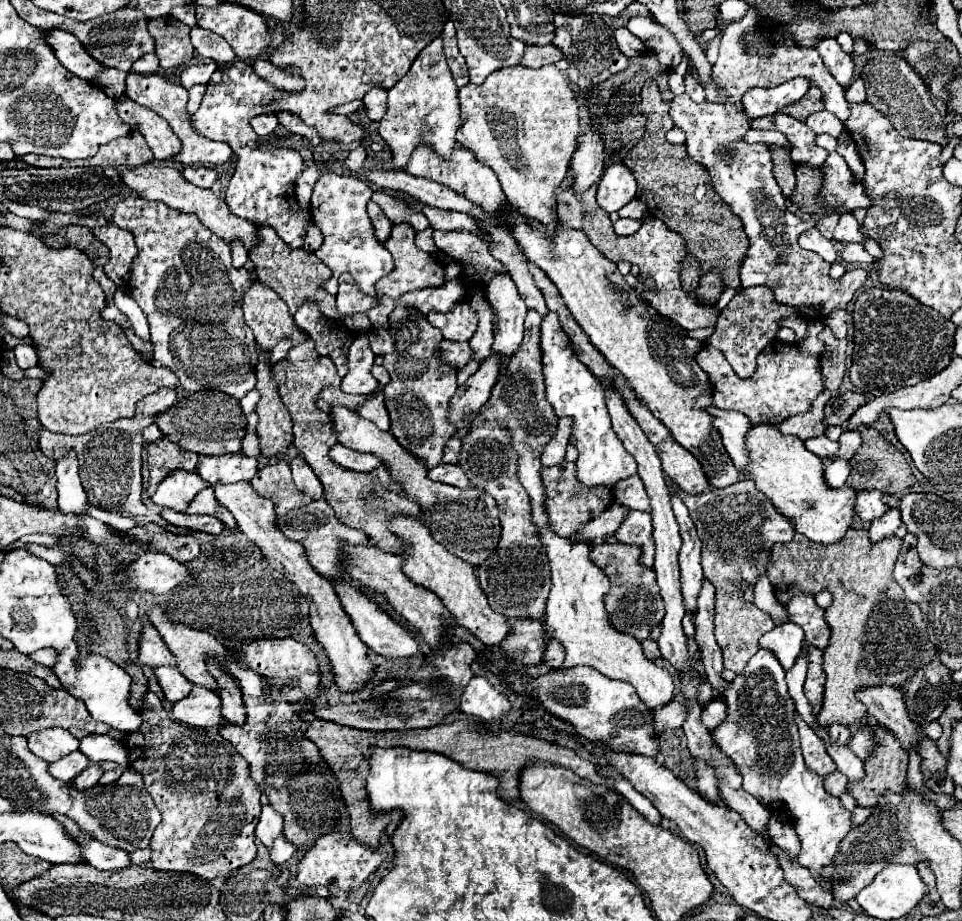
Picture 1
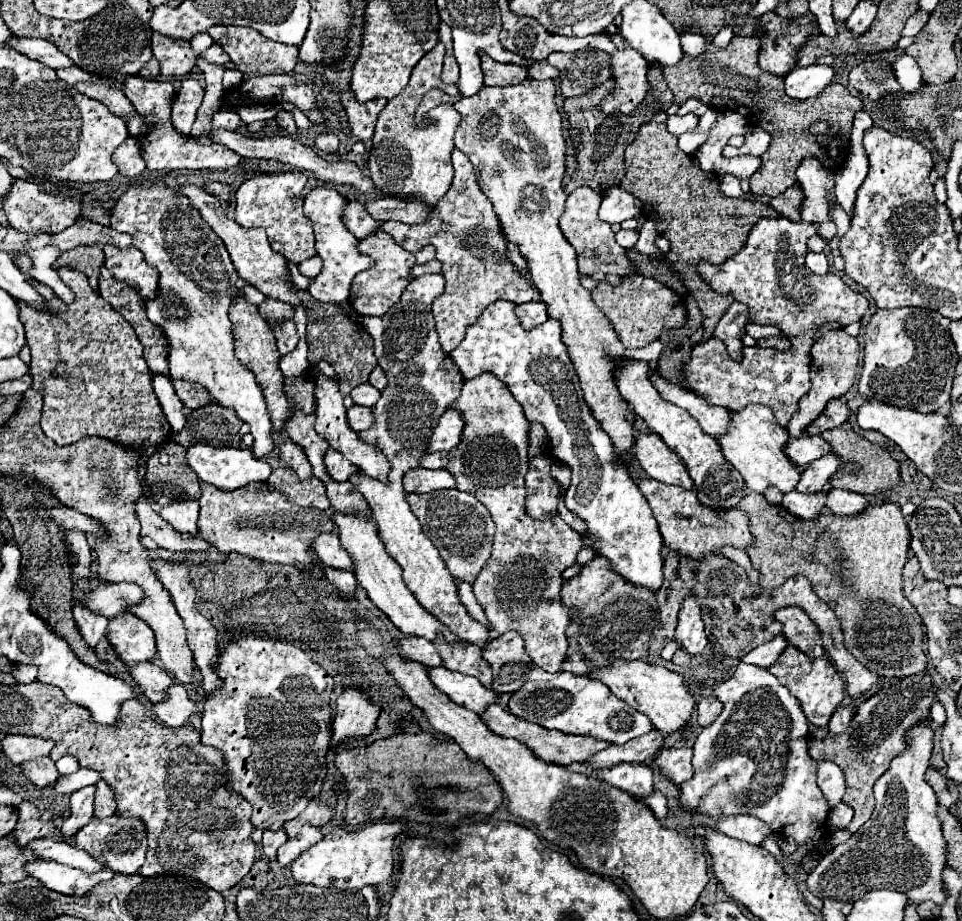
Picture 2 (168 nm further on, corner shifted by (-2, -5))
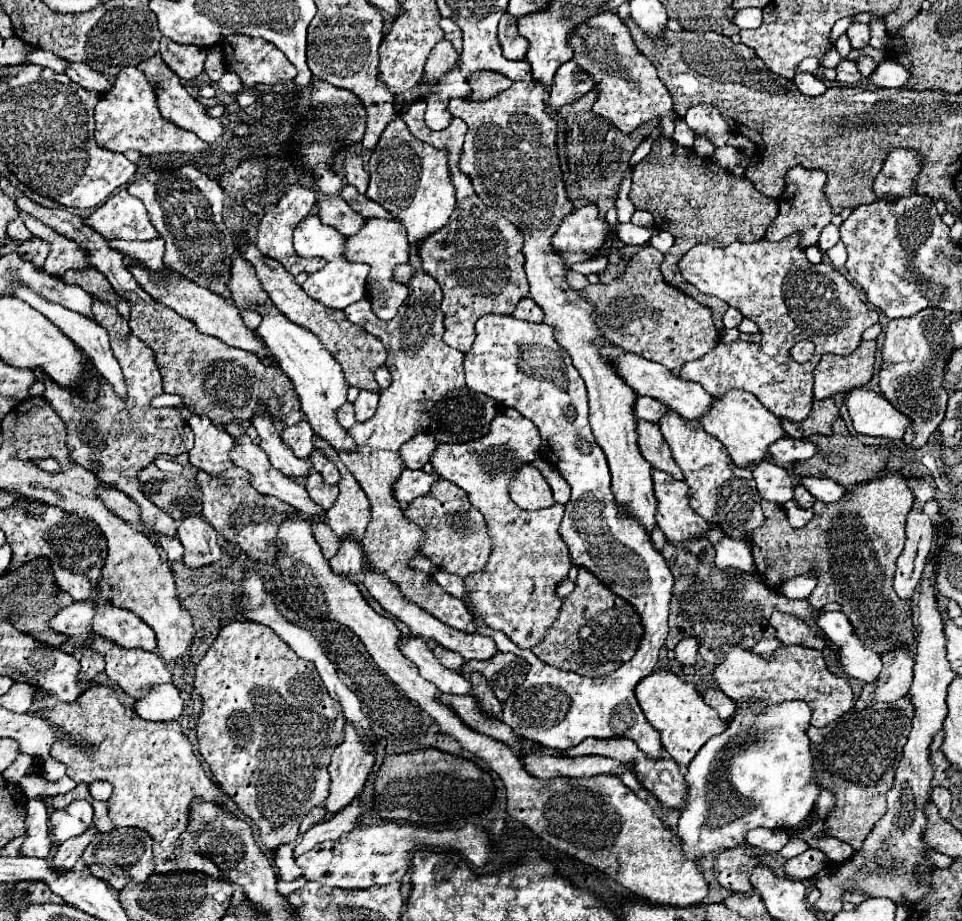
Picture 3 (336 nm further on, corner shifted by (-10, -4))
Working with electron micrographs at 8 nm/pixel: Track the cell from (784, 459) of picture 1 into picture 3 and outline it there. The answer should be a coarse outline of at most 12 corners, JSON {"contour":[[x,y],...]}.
{"contour":[[729,391],[699,419],[745,469],[771,459],[783,421]]}

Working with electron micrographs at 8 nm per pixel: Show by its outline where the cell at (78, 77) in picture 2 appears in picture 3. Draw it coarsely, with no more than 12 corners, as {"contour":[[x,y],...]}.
{"contour":[[37,49],[27,61],[65,73],[67,59]]}

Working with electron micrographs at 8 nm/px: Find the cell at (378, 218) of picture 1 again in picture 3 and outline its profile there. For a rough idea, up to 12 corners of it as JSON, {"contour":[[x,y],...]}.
{"contour":[[339,195],[321,201],[317,213],[347,237],[365,223]]}

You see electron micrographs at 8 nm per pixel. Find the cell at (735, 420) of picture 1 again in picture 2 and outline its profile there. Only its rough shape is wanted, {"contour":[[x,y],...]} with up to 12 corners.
{"contour":[[649,372],[663,400],[687,410],[709,436],[727,432],[729,410]]}

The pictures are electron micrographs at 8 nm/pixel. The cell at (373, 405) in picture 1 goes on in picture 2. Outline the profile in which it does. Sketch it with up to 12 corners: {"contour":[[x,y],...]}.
{"contour":[[351,406],[347,424],[355,432],[373,424],[371,408]]}

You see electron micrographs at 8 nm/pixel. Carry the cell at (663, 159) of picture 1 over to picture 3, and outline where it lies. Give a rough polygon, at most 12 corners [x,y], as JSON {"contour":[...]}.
{"contour":[[655,139],[633,167],[629,199],[669,231],[665,281],[709,307],[685,281],[701,243],[755,241],[777,201],[693,149]]}

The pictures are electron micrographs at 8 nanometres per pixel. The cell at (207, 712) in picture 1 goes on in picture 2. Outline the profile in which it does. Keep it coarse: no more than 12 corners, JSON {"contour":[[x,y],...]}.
{"contour":[[183,684],[167,696],[151,712],[169,728],[179,728],[195,712]]}

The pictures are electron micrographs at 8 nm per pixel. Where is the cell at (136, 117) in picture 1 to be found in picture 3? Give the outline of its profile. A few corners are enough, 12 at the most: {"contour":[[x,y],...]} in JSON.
{"contour":[[71,63],[69,79],[97,93],[107,93],[111,81],[85,63]]}

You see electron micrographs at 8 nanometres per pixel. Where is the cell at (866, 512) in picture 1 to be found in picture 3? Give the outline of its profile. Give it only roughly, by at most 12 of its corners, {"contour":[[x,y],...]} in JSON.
{"contour":[[803,477],[801,483],[821,503],[837,503],[847,489],[831,479]]}

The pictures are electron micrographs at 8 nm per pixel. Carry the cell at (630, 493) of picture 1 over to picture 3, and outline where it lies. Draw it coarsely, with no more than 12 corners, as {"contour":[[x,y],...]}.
{"contour":[[653,471],[657,527],[671,545],[705,537],[689,485]]}

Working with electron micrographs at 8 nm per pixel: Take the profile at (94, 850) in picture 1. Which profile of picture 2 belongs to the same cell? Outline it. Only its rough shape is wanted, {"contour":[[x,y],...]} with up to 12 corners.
{"contour":[[37,838],[27,846],[41,860],[103,870],[85,850],[61,840]]}

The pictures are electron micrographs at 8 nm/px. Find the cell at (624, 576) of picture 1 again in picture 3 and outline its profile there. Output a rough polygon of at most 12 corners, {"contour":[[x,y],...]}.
{"contour":[[581,567],[535,655],[603,677],[643,639],[633,605]]}

